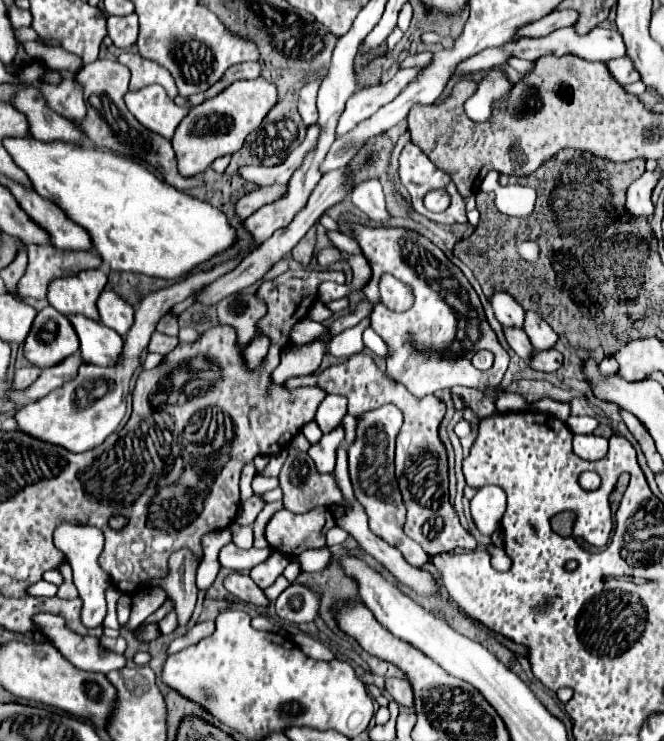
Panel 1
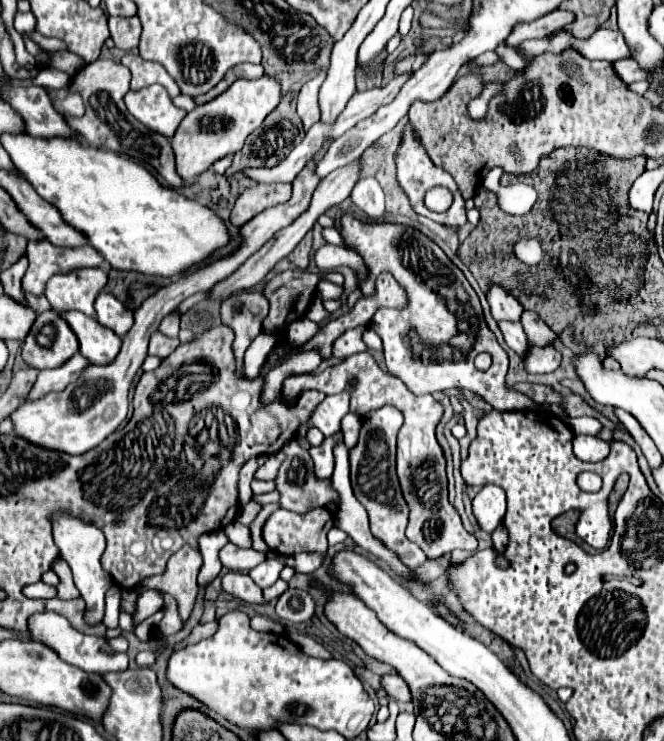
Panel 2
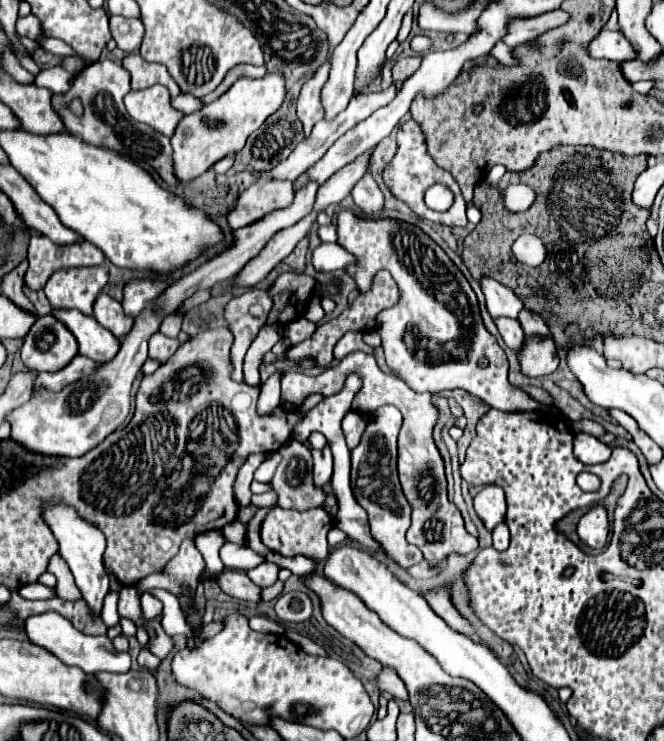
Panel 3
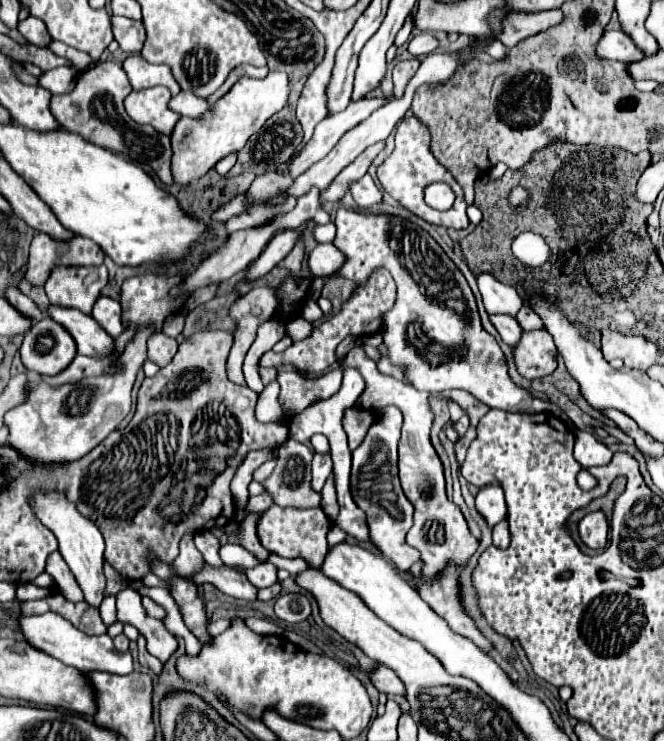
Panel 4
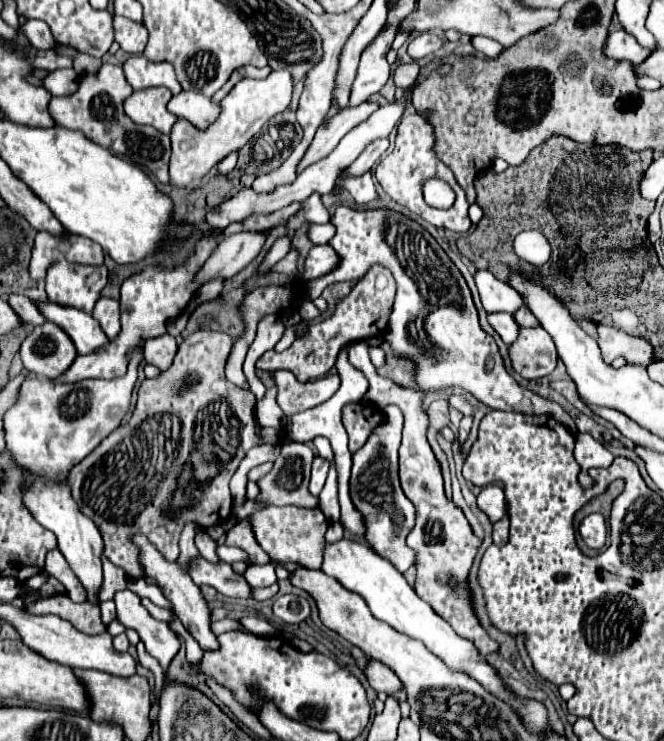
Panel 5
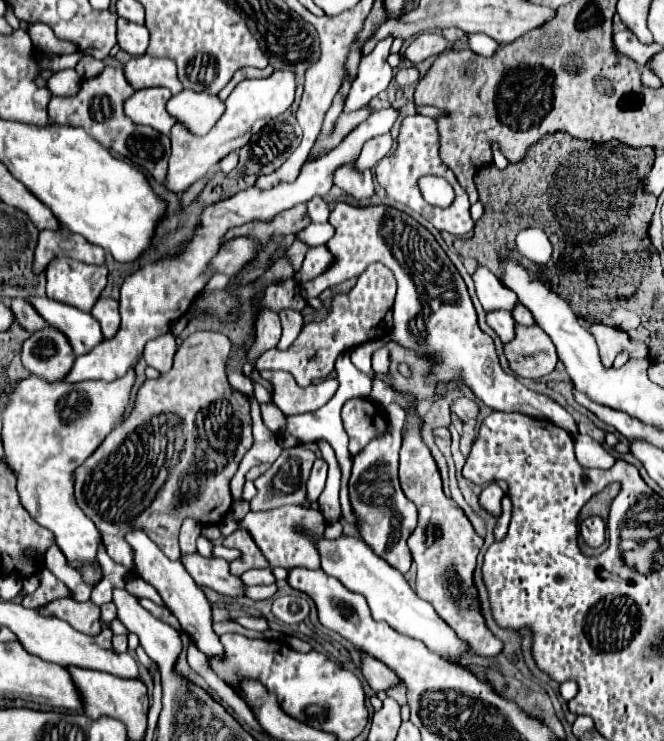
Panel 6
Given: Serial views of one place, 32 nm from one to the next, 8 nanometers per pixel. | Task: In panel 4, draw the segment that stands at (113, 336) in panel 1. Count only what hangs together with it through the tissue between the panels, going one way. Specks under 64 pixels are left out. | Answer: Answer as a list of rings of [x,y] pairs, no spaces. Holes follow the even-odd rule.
[[[48,306],[48,316],[54,318],[74,338],[78,354],[84,356],[106,356],[114,348],[114,340],[98,326],[90,314],[82,314],[76,308]]]

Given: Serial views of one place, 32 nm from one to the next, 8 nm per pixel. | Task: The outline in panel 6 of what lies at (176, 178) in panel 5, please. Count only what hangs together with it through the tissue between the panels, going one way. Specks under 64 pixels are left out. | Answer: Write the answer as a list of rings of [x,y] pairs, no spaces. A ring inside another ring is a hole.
[[[274,70],[274,74],[268,78],[240,82],[226,100],[226,112],[222,114],[222,118],[214,124],[214,128],[206,136],[194,136],[184,126],[176,124],[170,132],[172,156],[170,156],[170,164],[168,164],[166,188],[174,194],[186,192],[190,188],[190,184],[204,178],[208,174],[208,170],[212,166],[216,166],[226,154],[248,144],[248,140],[256,132],[260,132],[272,118],[284,114],[292,106],[296,86],[298,86],[298,82],[296,82],[294,72]]]

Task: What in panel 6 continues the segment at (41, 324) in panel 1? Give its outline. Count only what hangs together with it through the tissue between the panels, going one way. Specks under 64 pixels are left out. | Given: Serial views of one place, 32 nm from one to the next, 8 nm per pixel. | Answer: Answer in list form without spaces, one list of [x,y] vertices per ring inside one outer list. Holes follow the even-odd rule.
[[[52,326],[34,332],[22,348],[22,364],[30,374],[46,382],[60,382],[74,364],[74,350],[68,338]]]

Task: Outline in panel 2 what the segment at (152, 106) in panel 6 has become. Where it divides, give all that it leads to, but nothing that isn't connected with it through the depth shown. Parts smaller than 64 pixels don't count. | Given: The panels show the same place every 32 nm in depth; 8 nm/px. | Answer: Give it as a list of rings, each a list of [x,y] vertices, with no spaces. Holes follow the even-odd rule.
[[[152,84],[148,88],[142,88],[138,92],[130,90],[124,96],[128,112],[142,124],[146,124],[150,130],[158,130],[158,134],[172,138],[178,124],[186,116],[186,112],[178,110],[166,88],[160,84]]]

